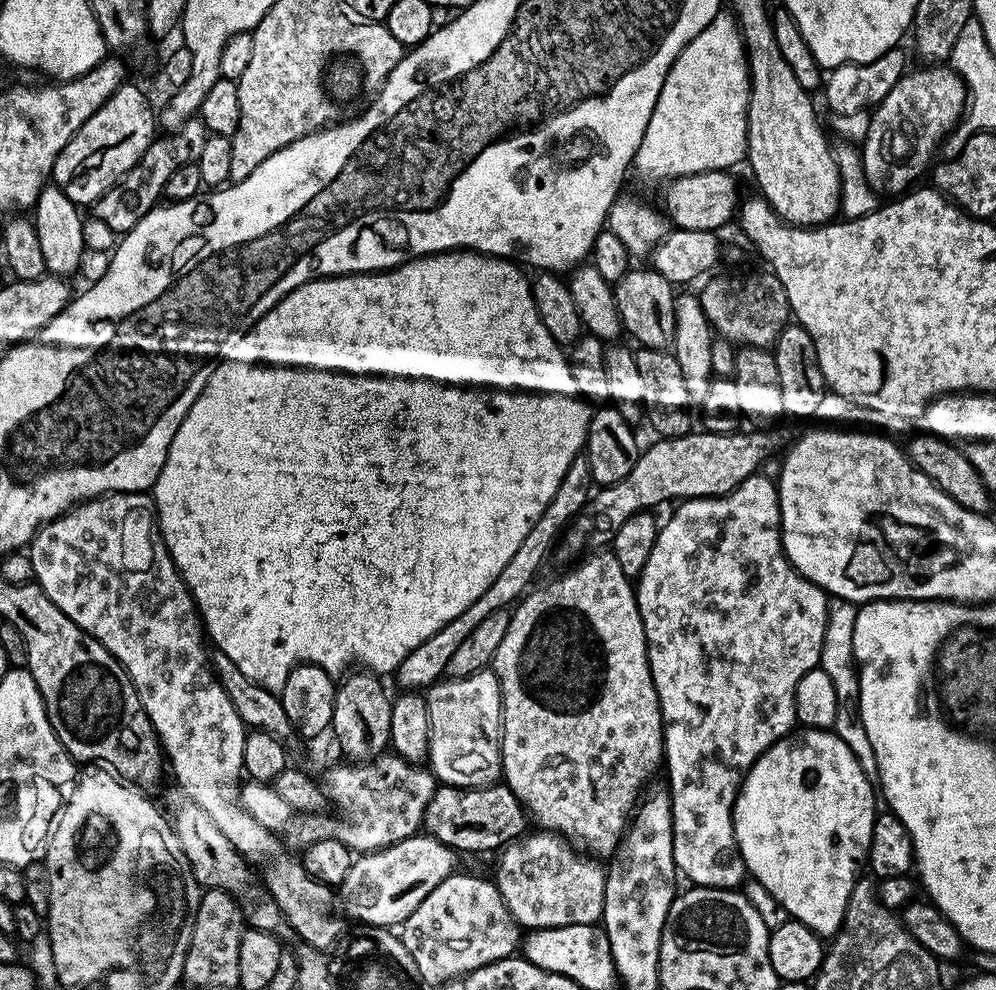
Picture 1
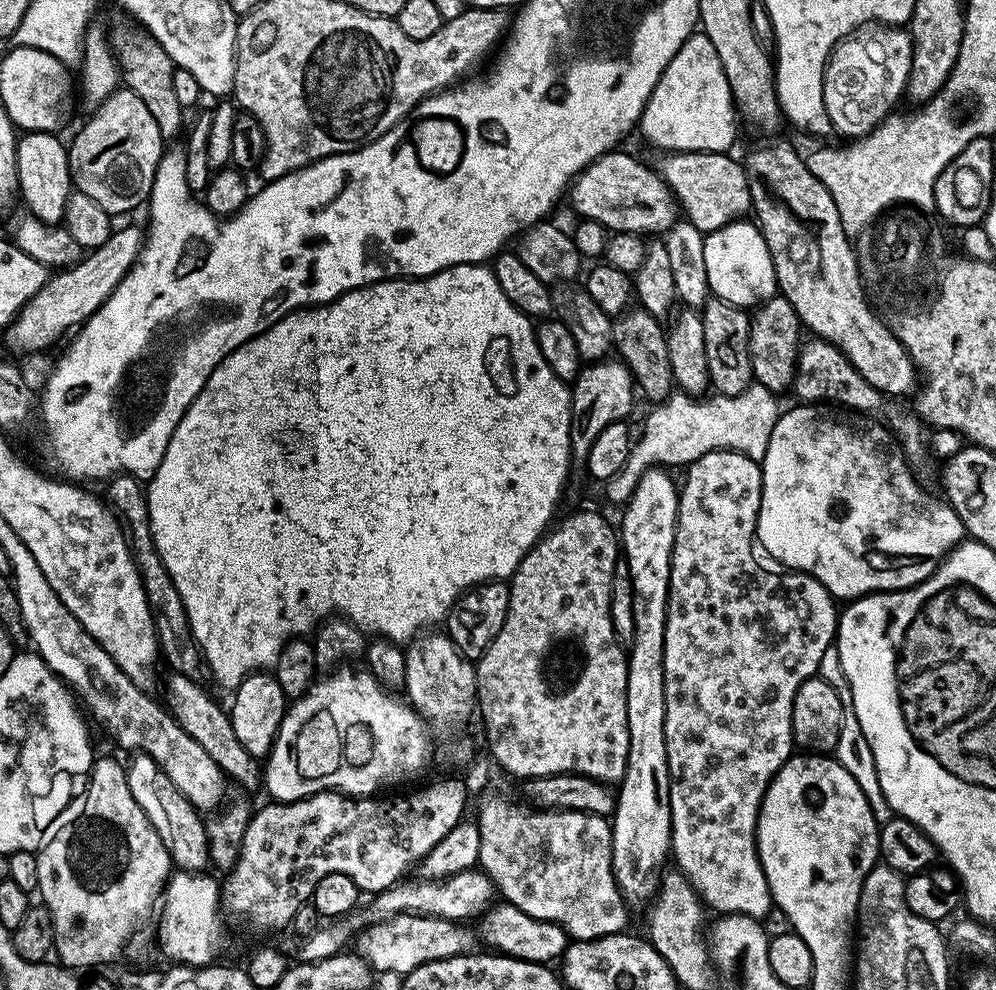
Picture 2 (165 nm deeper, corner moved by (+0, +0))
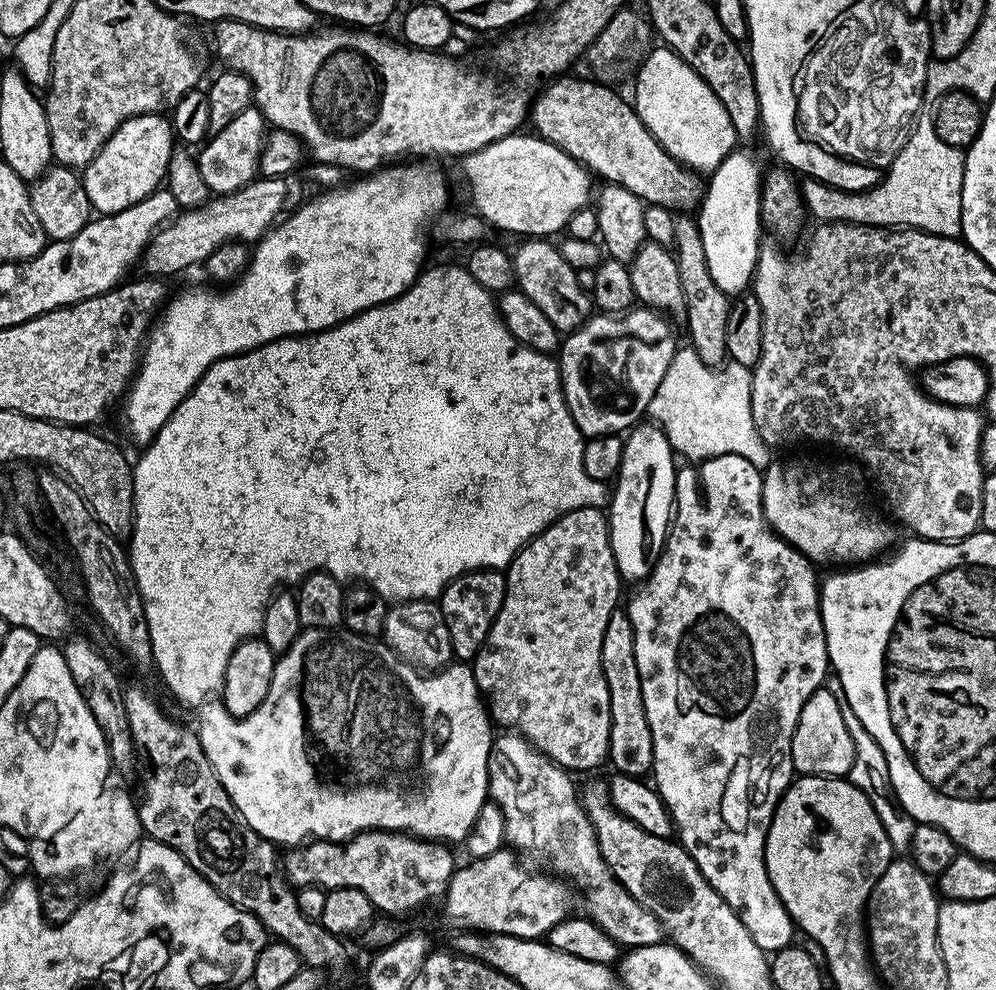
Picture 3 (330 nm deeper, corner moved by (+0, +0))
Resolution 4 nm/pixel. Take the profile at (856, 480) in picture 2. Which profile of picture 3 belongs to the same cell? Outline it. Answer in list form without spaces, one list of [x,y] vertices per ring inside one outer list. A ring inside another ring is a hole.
[[[796,460],[790,461],[789,464],[779,462],[769,464],[762,472],[764,478],[762,502],[768,525],[784,541],[817,565],[840,562],[842,564],[839,565],[850,566],[859,562],[873,561],[884,554],[879,552],[884,552],[892,543],[893,545],[897,543],[896,532],[874,509],[863,508],[856,501],[856,483],[861,476],[861,473],[857,472],[851,472],[848,468],[831,468],[828,464],[799,464]]]

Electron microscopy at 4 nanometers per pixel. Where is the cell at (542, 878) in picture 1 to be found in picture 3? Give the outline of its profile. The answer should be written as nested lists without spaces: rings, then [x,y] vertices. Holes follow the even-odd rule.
[[[504,730],[492,741],[488,755],[488,795],[491,803],[502,810],[504,819],[504,839],[521,853],[529,852],[540,860],[545,860],[557,877],[577,884],[584,891],[584,908],[589,920],[593,920],[617,945],[625,949],[641,948],[659,944],[665,939],[664,927],[632,895],[618,883],[616,877],[606,866],[592,829],[592,823],[584,813],[581,799],[578,797],[578,784],[571,780],[565,769],[555,764],[546,754],[542,754],[527,738],[512,730]]]

